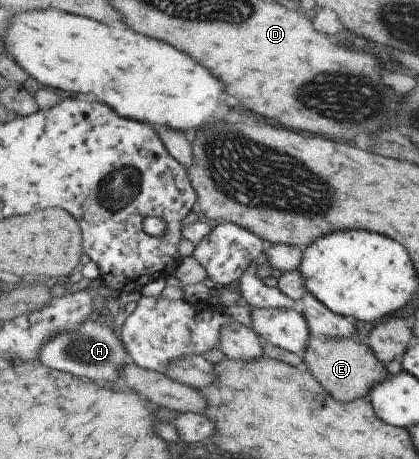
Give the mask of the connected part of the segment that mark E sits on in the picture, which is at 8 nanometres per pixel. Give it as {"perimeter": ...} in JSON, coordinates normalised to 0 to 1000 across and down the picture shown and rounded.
{"perimeter":[[[747,732],[721,773],[728,800],[804,874],[842,876],[878,867],[902,837],[931,821],[924,800],[900,780],[895,765],[878,749],[852,747],[847,739]]]}

